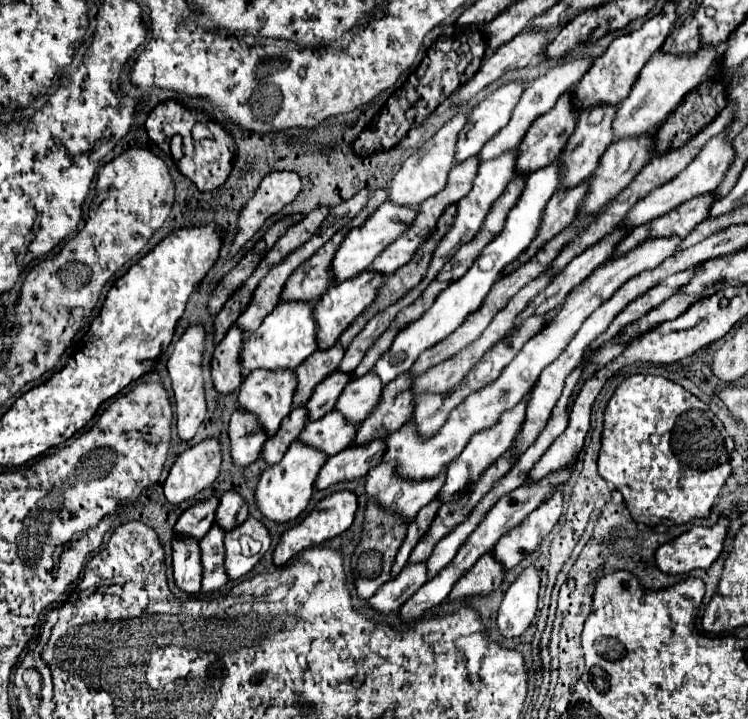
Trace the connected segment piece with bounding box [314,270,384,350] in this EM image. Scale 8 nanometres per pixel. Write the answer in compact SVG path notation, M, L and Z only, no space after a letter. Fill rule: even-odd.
M366 270L366 274L358 274L358 278L350 278L350 282L338 282L338 286L330 286L330 290L314 306L314 318L318 322L318 348L332 348L340 334L376 300L378 288L382 284L384 274Z

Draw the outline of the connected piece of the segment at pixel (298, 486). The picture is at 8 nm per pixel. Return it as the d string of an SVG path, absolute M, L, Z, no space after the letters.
M296 440L278 464L268 466L262 472L260 482L256 486L256 500L258 500L260 512L266 518L276 520L276 522L290 522L296 516L300 516L312 498L316 476L318 476L320 468L326 464L326 460L328 460L328 456L324 452Z

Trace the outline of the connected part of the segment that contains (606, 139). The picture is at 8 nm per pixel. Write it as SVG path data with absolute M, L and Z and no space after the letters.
M604 106L604 118L598 124L592 124L590 122L590 108L580 112L576 132L570 136L566 148L560 154L560 160L562 160L562 188L578 186L582 180L588 180L590 174L596 170L602 154L614 142L614 128L612 128L614 114L616 114L616 106Z

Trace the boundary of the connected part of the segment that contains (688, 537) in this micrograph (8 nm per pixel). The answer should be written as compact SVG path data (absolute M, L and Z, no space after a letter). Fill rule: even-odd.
M722 516L712 528L694 526L690 532L666 542L656 550L656 566L664 574L686 574L694 568L710 568L724 546L730 520Z

